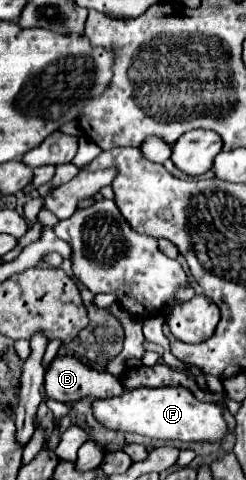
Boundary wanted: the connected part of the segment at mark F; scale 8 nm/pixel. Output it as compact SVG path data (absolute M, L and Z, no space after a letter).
M139 387L123 393L121 397L111 397L111 399L97 399L93 403L93 413L97 419L109 427L109 429L119 429L119 431L131 431L139 433L149 439L163 439L163 441L221 441L227 433L227 421L225 421L225 411L227 403L223 401L221 407L213 403L203 403L195 399L187 387Z

